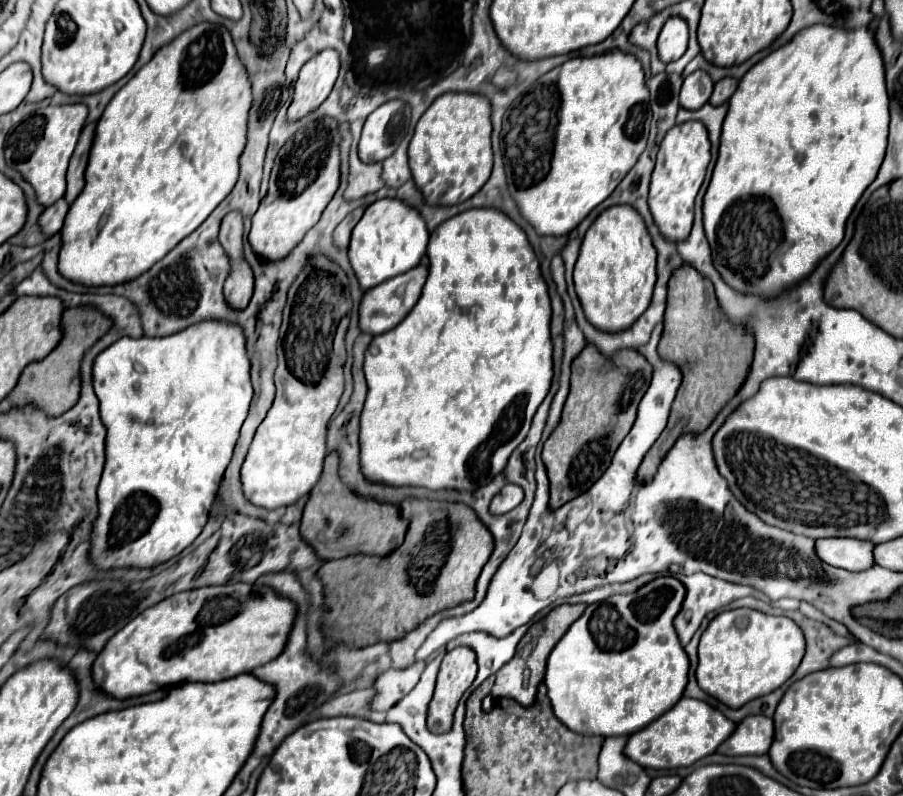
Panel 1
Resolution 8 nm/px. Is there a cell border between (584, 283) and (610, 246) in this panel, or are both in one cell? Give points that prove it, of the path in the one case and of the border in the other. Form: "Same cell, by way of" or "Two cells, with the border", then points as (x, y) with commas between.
Same cell, by way of (590, 265)

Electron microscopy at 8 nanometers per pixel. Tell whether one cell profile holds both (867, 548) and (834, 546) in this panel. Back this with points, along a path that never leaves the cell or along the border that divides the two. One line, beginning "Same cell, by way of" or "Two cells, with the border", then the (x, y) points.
Same cell, by way of (851, 548)

